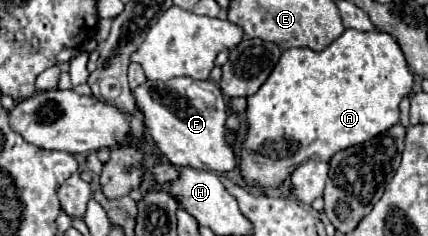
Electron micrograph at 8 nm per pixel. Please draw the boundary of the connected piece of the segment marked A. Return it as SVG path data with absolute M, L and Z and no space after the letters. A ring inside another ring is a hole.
M346 29L320 53L308 47L286 49L258 93L246 97L248 131L240 147L241 160L238 165L246 185L278 189L306 159L329 162L334 153L376 137L398 123L398 105L402 97L410 93L410 89L412 73L408 63L392 35L382 31L362 33L356 29Z

